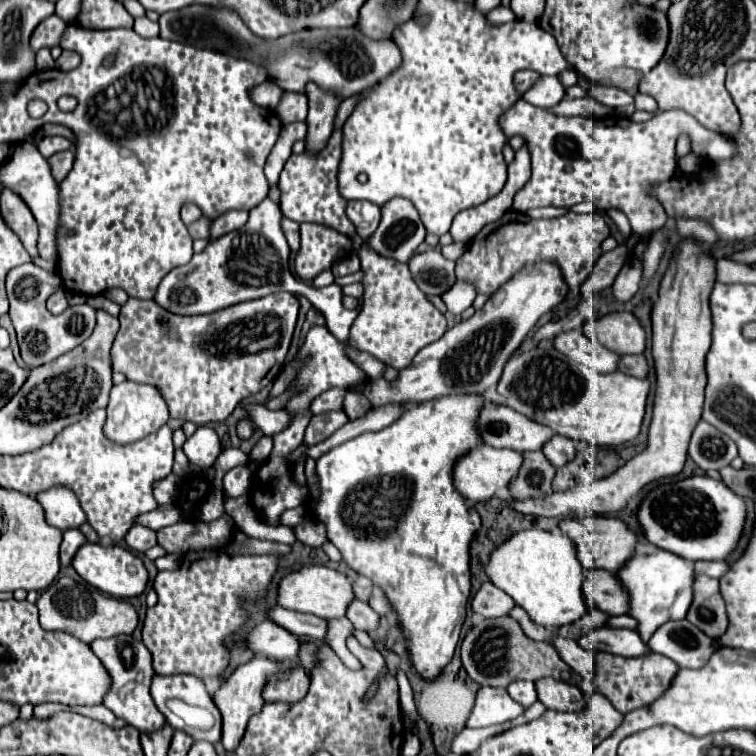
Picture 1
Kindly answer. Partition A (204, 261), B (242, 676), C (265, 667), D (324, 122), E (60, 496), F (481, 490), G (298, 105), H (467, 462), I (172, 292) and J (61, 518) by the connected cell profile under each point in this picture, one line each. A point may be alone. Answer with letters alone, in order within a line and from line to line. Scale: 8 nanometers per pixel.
A I
B C
D
E J
F H
G

